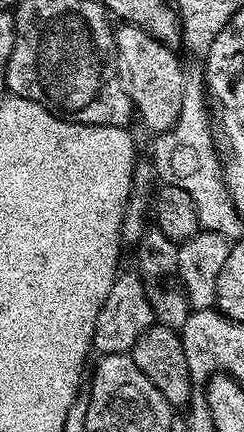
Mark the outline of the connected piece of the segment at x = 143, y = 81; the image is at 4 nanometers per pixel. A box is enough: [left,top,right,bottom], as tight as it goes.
[114,23,188,134]

